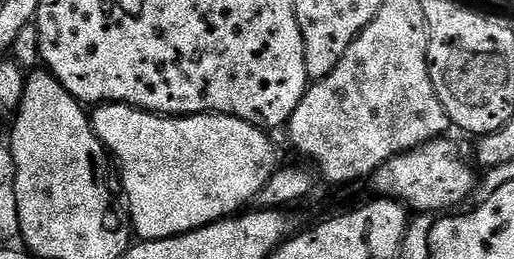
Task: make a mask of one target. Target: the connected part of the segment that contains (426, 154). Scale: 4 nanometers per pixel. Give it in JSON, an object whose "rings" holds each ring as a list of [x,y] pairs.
{"rings":[[[450,138],[429,140],[411,152],[402,152],[378,167],[372,183],[379,197],[400,200],[418,214],[446,214],[474,192],[474,172]]]}

